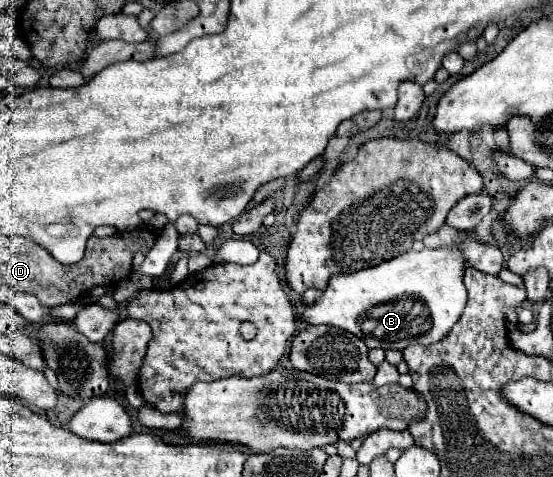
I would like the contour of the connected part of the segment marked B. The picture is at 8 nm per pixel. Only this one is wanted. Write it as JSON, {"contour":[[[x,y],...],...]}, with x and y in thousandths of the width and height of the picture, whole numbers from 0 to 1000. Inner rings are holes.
{"contour":[[[765,522],[765,526],[736,526],[703,547],[693,547],[678,560],[664,560],[642,572],[609,572],[599,581],[584,618],[559,644],[548,648],[544,669],[559,681],[602,681],[642,706],[656,711],[667,732],[722,732],[729,736],[740,723],[779,723],[797,715],[819,681],[830,673],[843,635],[844,608],[837,597],[841,547],[830,522]]]}

